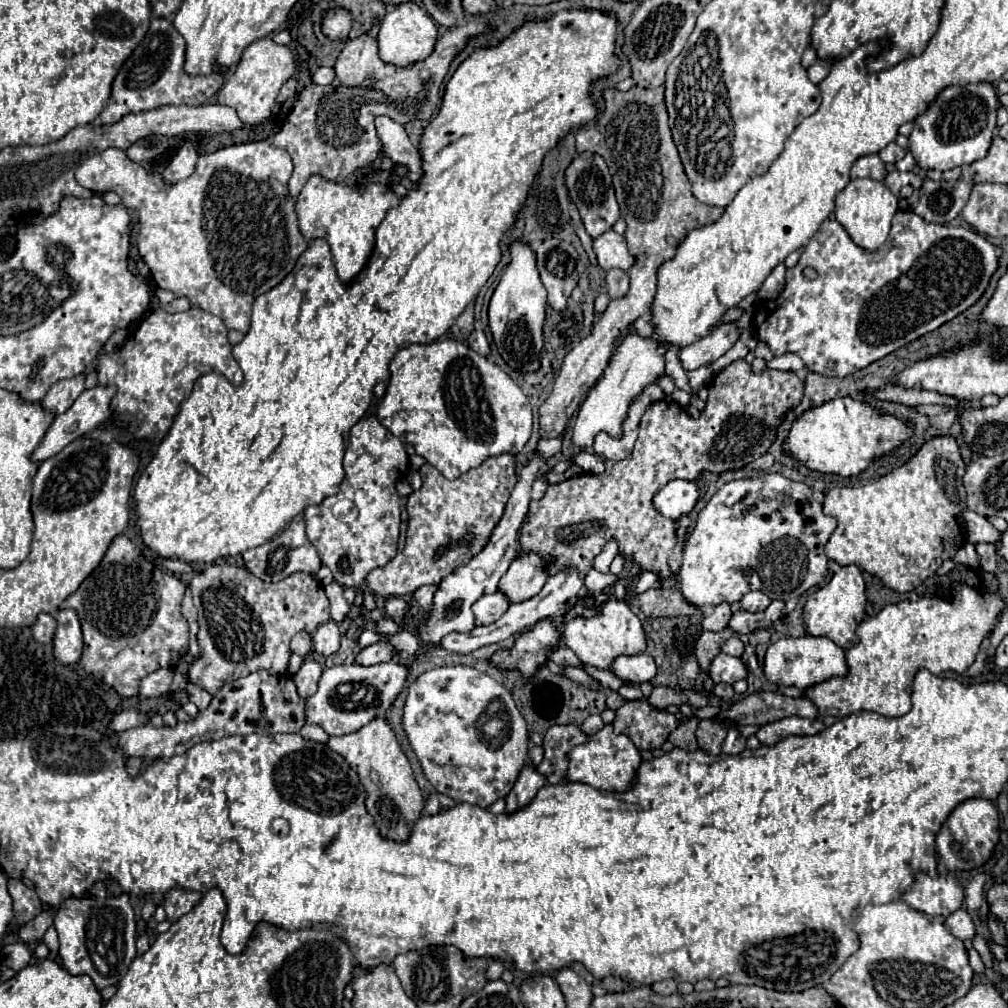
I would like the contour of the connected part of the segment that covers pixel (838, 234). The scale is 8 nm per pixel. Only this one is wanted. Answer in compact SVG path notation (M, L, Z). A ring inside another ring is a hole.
M899 211L893 217L889 241L877 251L857 247L837 221L825 219L803 247L799 263L787 271L787 285L775 305L771 301L755 315L757 335L769 345L775 357L795 353L809 371L827 377L845 377L969 309L987 289L995 269L997 253L985 237L965 227L927 223L913 211ZM807 265L817 269L817 279L807 281L801 275Z

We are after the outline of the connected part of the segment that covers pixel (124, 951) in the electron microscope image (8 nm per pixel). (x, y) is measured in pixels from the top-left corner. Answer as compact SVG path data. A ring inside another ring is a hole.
M93 883L83 897L69 897L55 915L59 933L59 957L63 967L73 975L89 975L99 989L117 985L135 959L135 917L127 893L111 895L107 885Z

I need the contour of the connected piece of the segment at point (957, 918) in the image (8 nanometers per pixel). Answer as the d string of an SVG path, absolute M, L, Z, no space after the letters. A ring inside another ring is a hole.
M957 909L955 913L951 913L949 917L947 917L947 927L949 927L949 931L955 935L955 937L959 937L959 939L973 939L975 937L975 925L973 925L973 919L971 919L971 915L965 911L965 909Z

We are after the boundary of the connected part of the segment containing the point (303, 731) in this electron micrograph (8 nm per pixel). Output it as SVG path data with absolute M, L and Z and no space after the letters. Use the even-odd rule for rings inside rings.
M303 725L299 729L299 735L309 741L317 741L317 743L327 743L327 739L329 739L329 735L319 725Z

